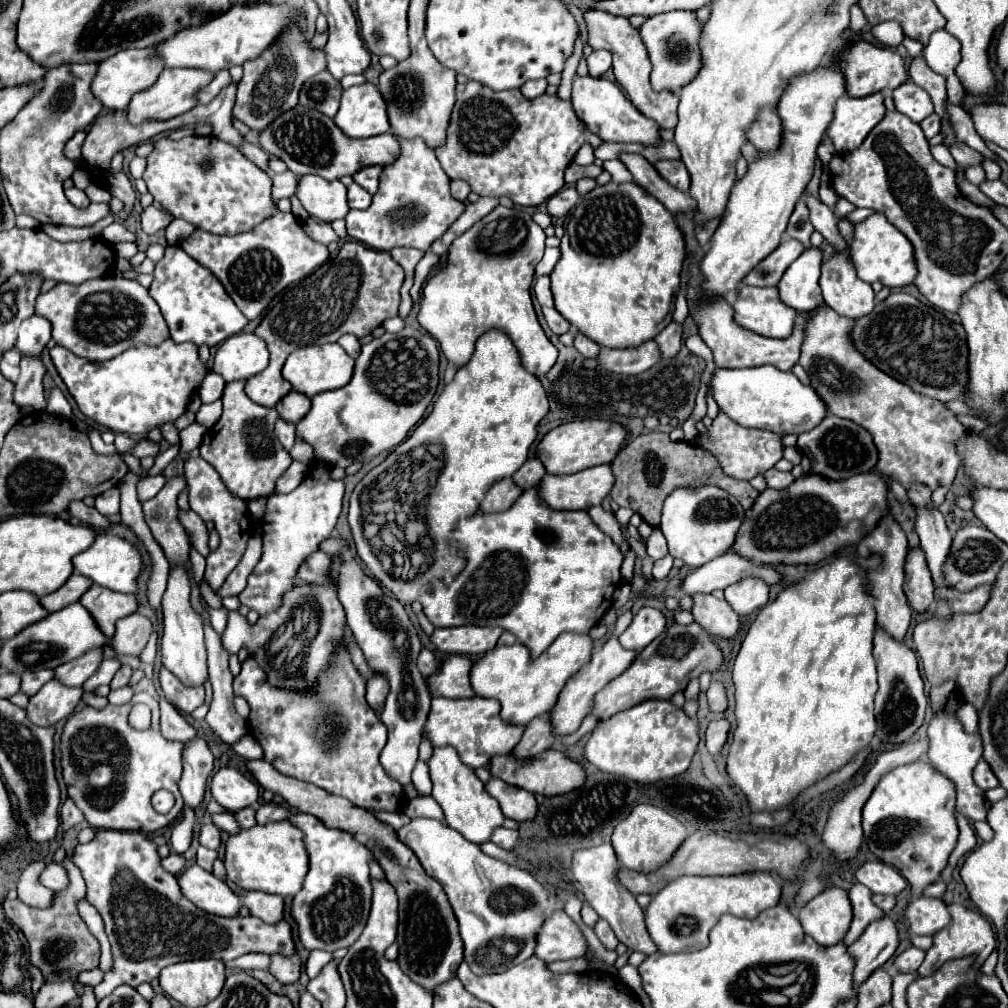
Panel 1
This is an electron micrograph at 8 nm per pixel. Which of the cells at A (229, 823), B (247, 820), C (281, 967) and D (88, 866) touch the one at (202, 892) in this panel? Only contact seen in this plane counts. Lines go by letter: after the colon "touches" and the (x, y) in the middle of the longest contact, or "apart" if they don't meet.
A: apart
B: apart
C: apart
D: touches (199, 907)

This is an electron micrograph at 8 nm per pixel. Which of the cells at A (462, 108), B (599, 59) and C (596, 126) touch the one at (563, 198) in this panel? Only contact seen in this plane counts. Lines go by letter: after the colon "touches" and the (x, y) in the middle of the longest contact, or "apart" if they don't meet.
A: touches (555, 193)
B: apart
C: apart

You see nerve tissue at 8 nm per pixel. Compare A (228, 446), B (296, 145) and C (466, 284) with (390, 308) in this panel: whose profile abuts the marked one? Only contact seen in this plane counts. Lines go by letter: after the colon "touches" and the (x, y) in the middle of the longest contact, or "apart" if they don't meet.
A: touches (254, 401)
B: apart
C: apart

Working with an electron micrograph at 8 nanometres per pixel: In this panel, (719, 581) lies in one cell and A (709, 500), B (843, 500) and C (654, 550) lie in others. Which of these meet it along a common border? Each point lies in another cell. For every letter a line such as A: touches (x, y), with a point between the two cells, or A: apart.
A: touches (711, 559)
B: touches (749, 559)
C: apart

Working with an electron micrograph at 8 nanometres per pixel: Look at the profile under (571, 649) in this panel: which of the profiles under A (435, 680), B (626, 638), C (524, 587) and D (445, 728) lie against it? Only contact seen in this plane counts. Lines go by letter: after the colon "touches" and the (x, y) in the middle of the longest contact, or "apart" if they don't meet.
A: touches (469, 679)
B: apart
C: touches (549, 644)
D: touches (499, 710)

